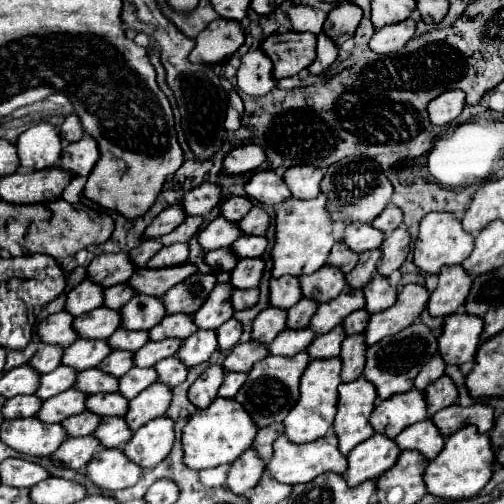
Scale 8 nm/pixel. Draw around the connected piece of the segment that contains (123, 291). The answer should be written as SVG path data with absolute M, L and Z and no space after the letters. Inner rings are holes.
M126 284L110 286L108 290L104 290L104 306L120 310L120 306L124 306L124 302L130 302L134 294L136 292L132 292L132 286L126 286Z

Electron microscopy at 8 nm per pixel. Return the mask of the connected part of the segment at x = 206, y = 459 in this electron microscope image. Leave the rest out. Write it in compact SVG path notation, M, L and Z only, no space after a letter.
M216 398L204 410L198 410L182 432L182 446L184 446L184 464L192 470L214 468L222 464L230 464L244 450L252 446L252 438L256 438L258 426L248 418L248 412L234 400L234 398Z

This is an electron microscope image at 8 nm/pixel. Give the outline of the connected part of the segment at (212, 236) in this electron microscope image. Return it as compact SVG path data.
M218 216L216 220L208 222L208 226L200 232L200 244L206 252L214 248L228 248L242 234L244 232L240 230L238 222L228 222L224 216Z

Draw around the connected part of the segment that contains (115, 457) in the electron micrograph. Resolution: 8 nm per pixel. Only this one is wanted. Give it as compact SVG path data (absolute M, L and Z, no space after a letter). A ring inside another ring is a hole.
M102 448L86 466L86 476L100 488L110 492L134 486L142 476L144 470L134 462L124 458L122 450L108 450Z

